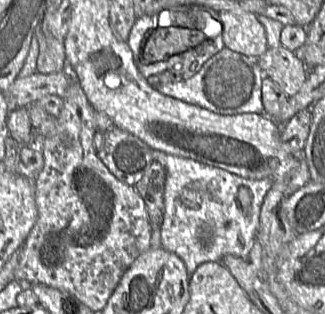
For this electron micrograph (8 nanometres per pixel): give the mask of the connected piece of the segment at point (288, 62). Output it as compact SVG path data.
M282 45L268 48L260 56L259 64L264 75L271 78L288 97L300 90L309 73L304 60Z

